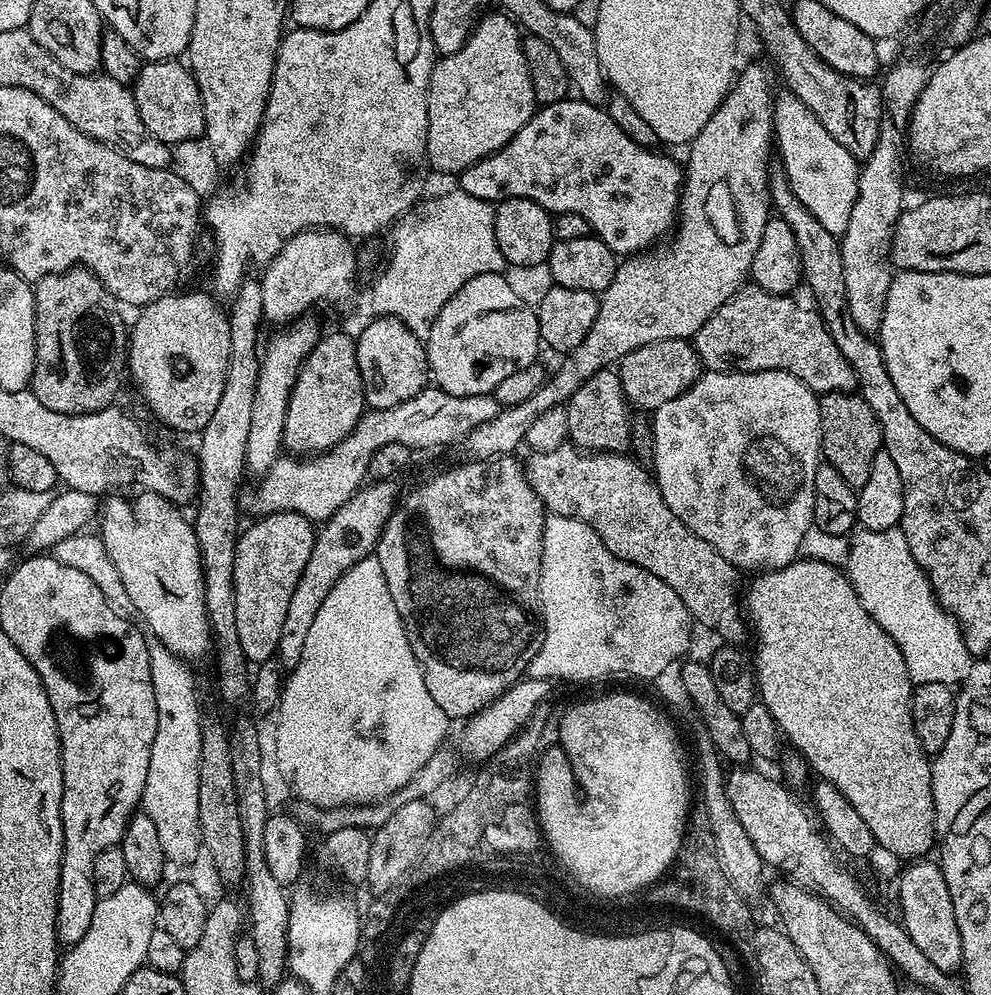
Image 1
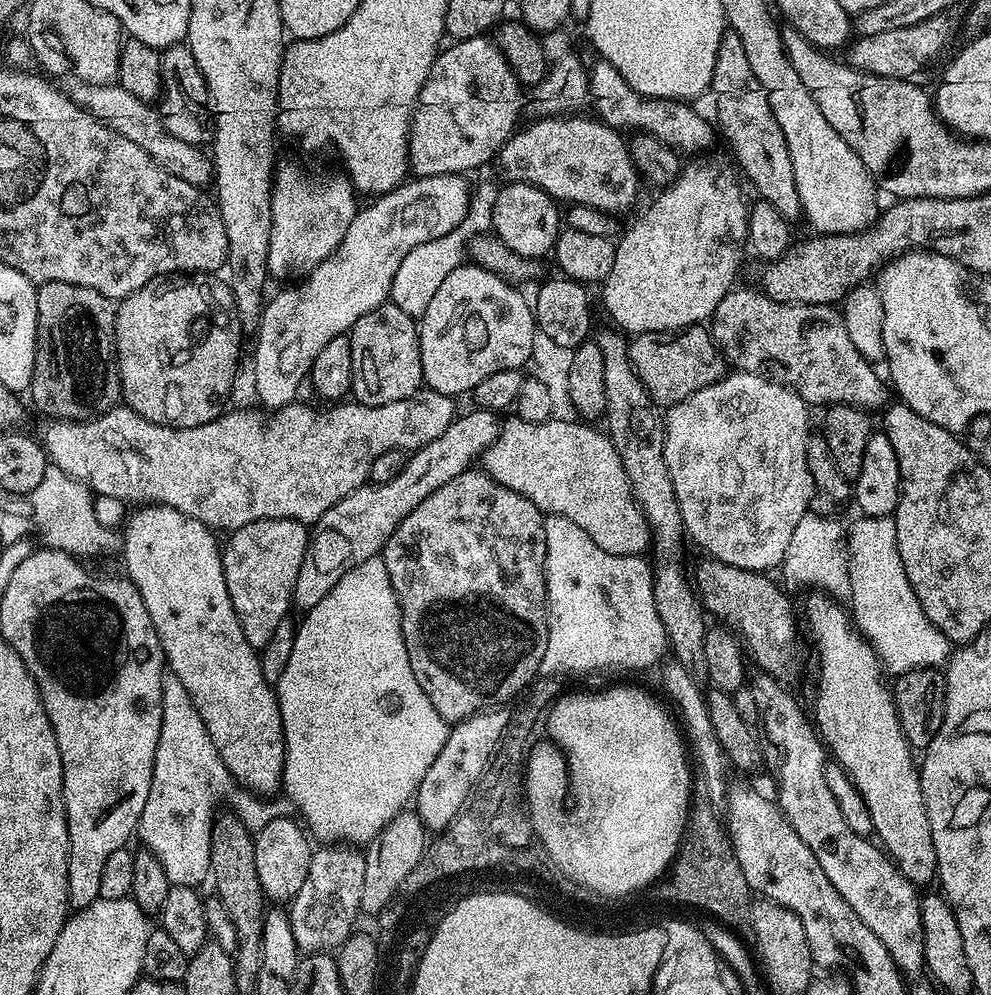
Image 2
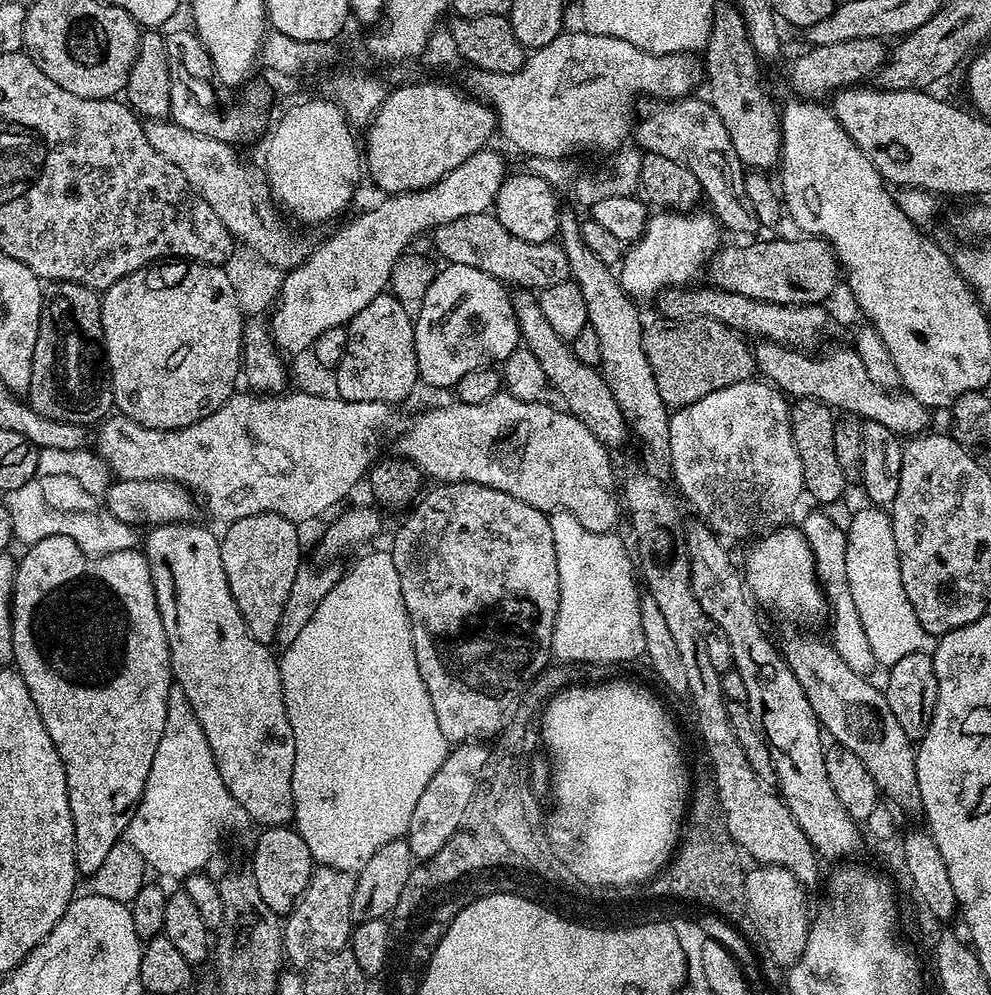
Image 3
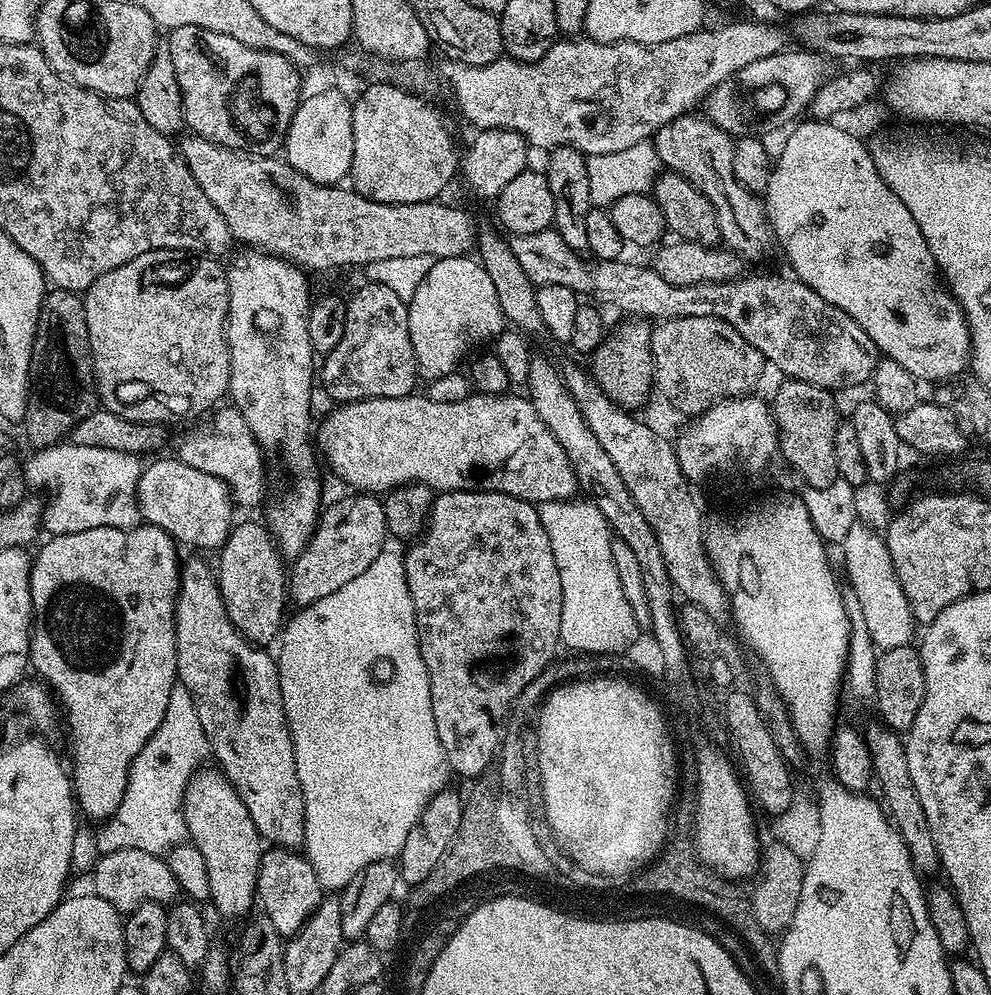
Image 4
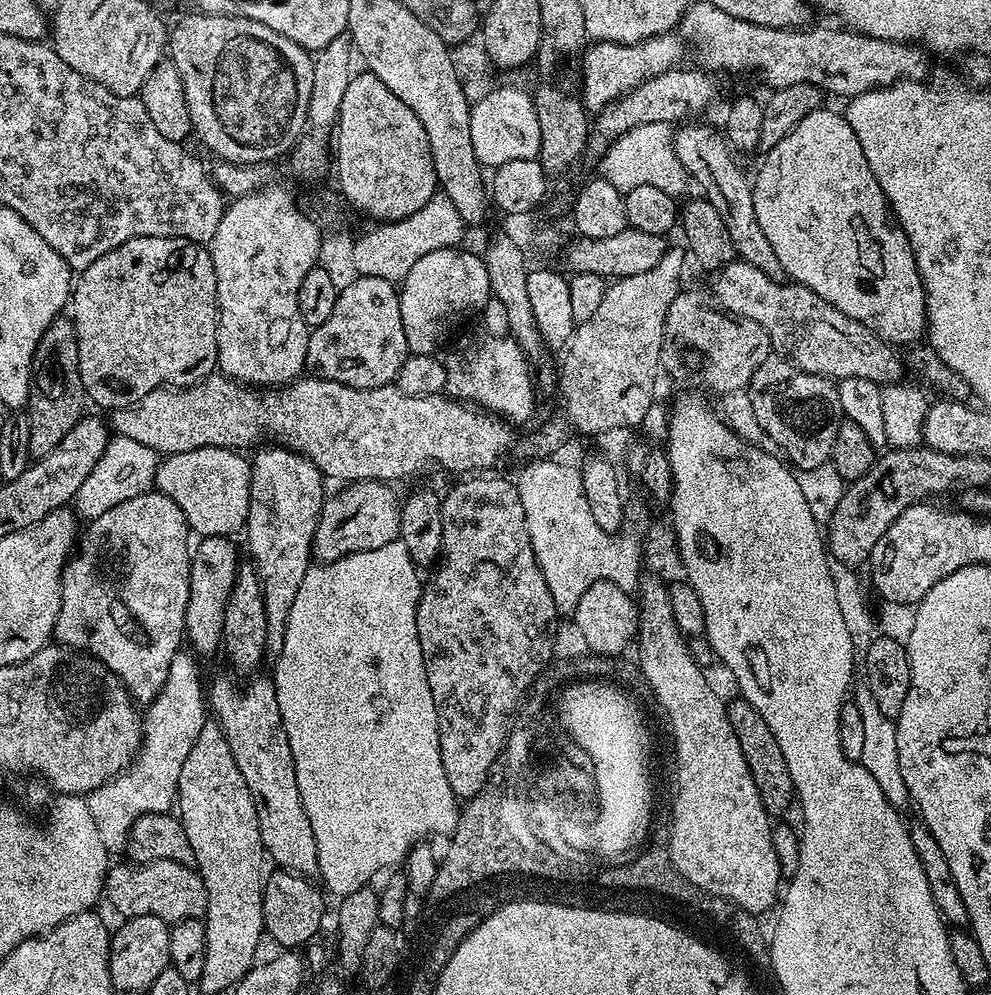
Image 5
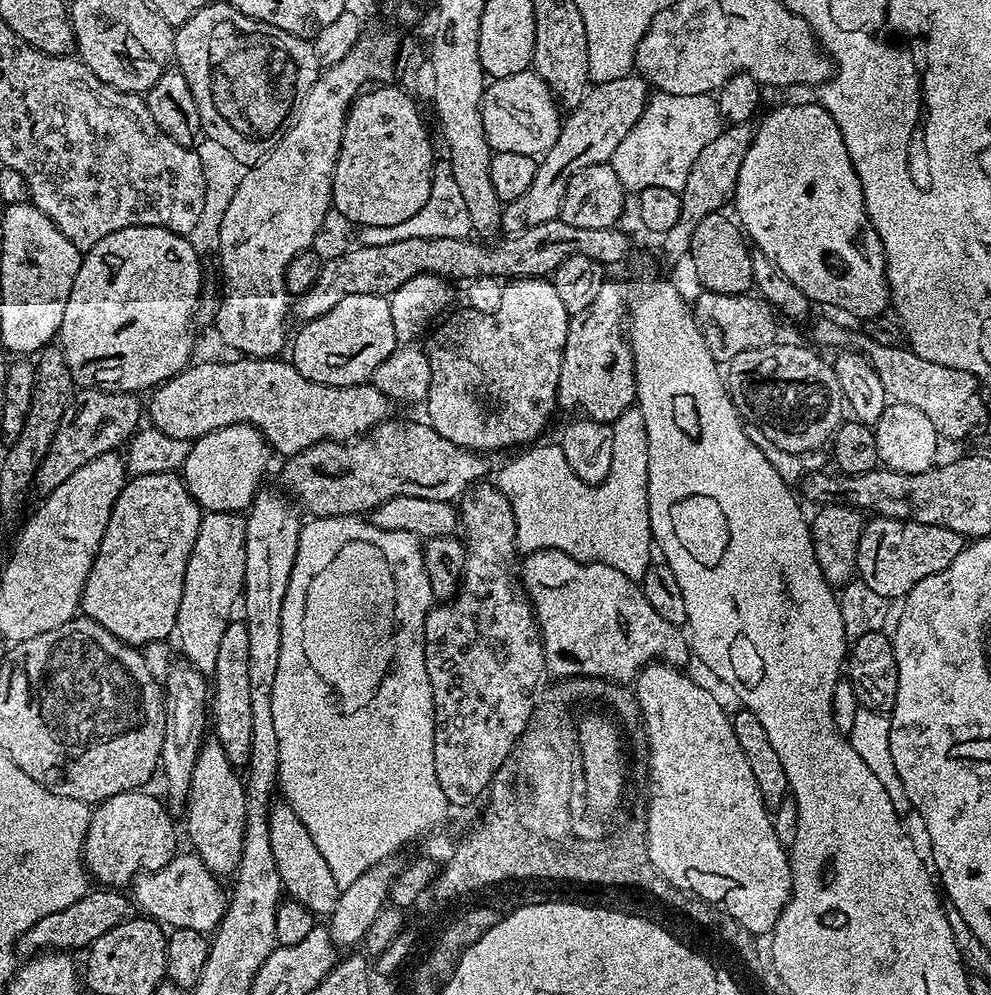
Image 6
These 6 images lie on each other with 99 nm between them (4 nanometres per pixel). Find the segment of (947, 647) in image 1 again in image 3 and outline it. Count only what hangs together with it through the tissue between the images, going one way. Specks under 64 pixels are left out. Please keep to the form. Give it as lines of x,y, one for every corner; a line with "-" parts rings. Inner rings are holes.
878,506
867,507
853,513
845,531
846,574
852,599
877,665
889,668
899,659
906,658
907,654
931,653
936,640
922,630
922,624
902,586
900,559
889,513

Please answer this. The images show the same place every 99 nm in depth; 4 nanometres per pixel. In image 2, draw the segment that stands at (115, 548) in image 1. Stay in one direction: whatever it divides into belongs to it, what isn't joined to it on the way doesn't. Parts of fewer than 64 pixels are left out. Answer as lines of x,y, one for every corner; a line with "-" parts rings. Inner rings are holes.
164,504
155,506
140,506
136,513
129,515
126,520
126,527
122,532
122,557
124,556
124,568
127,579
132,581
134,587
142,594
142,602
146,602
146,610
150,613
150,622
162,642
162,650
167,667
171,675
186,686
186,694
190,694
190,702
194,702
194,710
202,714
202,722
206,722
206,730
216,747
216,754
222,758
226,770
231,774
233,780
242,788
256,793
258,796
265,798
279,793
282,788
284,778
284,727
282,726
282,714
276,701
276,689
269,684
268,679
262,674
260,657
257,649
246,642
246,634
242,634
242,622
238,622
238,614
230,602
230,590
226,590
224,581
224,567
222,566
222,548
216,544
217,533
211,528
207,528
198,518
190,518
173,508
167,508

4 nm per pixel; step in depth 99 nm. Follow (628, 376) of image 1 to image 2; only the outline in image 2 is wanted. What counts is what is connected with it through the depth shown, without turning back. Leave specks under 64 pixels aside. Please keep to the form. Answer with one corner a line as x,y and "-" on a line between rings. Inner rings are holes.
700,326
682,328
673,334
670,332
647,332
641,336
632,336
628,345
628,357
646,390
660,406
671,406
690,398
698,390
718,382
726,374
726,361
710,343
705,329

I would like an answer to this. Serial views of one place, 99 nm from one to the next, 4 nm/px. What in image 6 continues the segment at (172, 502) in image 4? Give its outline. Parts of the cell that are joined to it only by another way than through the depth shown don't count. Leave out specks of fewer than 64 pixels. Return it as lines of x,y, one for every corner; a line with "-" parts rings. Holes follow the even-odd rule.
230,424
200,436
189,447
182,469
188,492
201,509
237,512
247,509
261,487
270,445
253,424

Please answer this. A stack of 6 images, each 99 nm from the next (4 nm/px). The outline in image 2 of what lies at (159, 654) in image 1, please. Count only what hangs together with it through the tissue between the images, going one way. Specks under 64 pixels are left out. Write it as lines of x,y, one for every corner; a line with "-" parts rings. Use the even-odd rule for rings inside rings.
165,675
162,682
162,730
158,734
158,746
156,747
156,757
154,758
154,774
150,782
150,795
146,797
146,806
142,806
142,818
140,819
140,826
138,829
138,840
141,840
143,847
147,851
153,852
158,858
158,862
162,862
162,870
166,870
166,878
169,882
178,886
200,886
200,883
209,875
211,866
211,830
214,817
217,815
218,808
216,804
220,804
225,800
227,811
232,812
238,819
245,824
252,834
258,833
262,830
262,826
266,826
266,822
270,822
279,816
292,816
294,809
287,798
272,798
268,799
256,795
254,792
248,791
246,788
240,787
239,784
233,780
231,774
226,770
226,766
222,762
222,758
217,756
216,747
210,738
210,734
206,730
206,722
202,722
202,714
198,714
198,710
194,710
194,702
190,702
190,694
186,694
186,686
182,686
182,682
178,682
178,678
174,675

